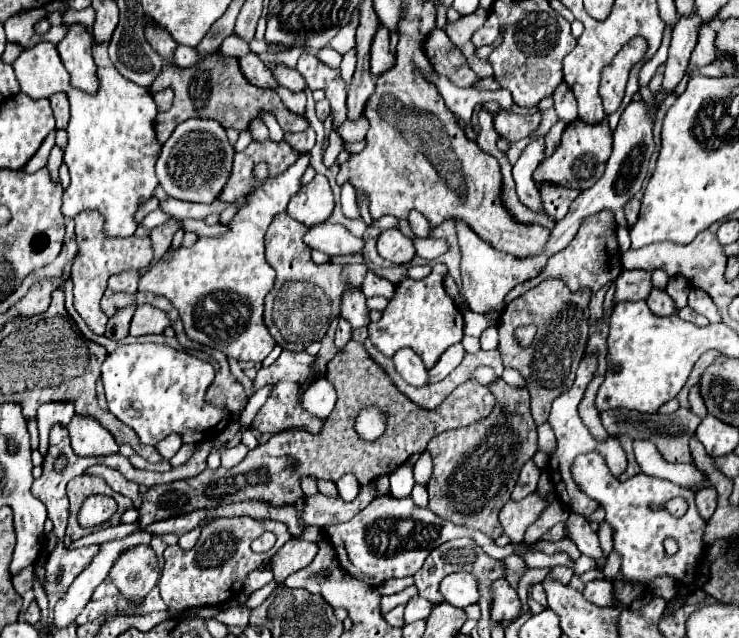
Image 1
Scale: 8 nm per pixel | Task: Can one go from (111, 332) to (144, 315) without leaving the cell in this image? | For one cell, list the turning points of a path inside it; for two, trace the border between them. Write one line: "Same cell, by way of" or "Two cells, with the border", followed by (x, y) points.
Two cells, with the border (130, 334), (129, 328), (131, 325), (131, 320), (135, 315), (137, 305)

